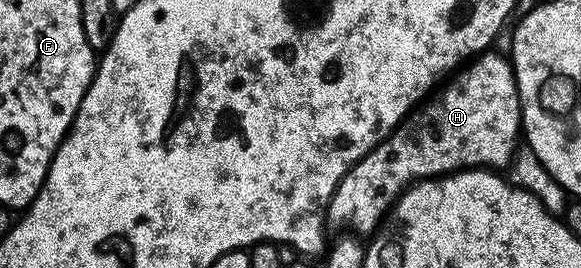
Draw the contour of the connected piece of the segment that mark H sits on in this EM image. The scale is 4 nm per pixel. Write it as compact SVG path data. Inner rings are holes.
M492 53L478 54L463 68L455 71L431 97L403 118L394 132L382 140L382 144L375 146L365 158L350 168L350 172L346 172L328 205L327 221L331 225L333 222L336 226L345 226L348 229L345 231L356 236L371 236L380 229L396 199L412 183L454 174L458 170L500 168L496 166L507 167L511 163L522 138L520 93L511 61L503 53Z

